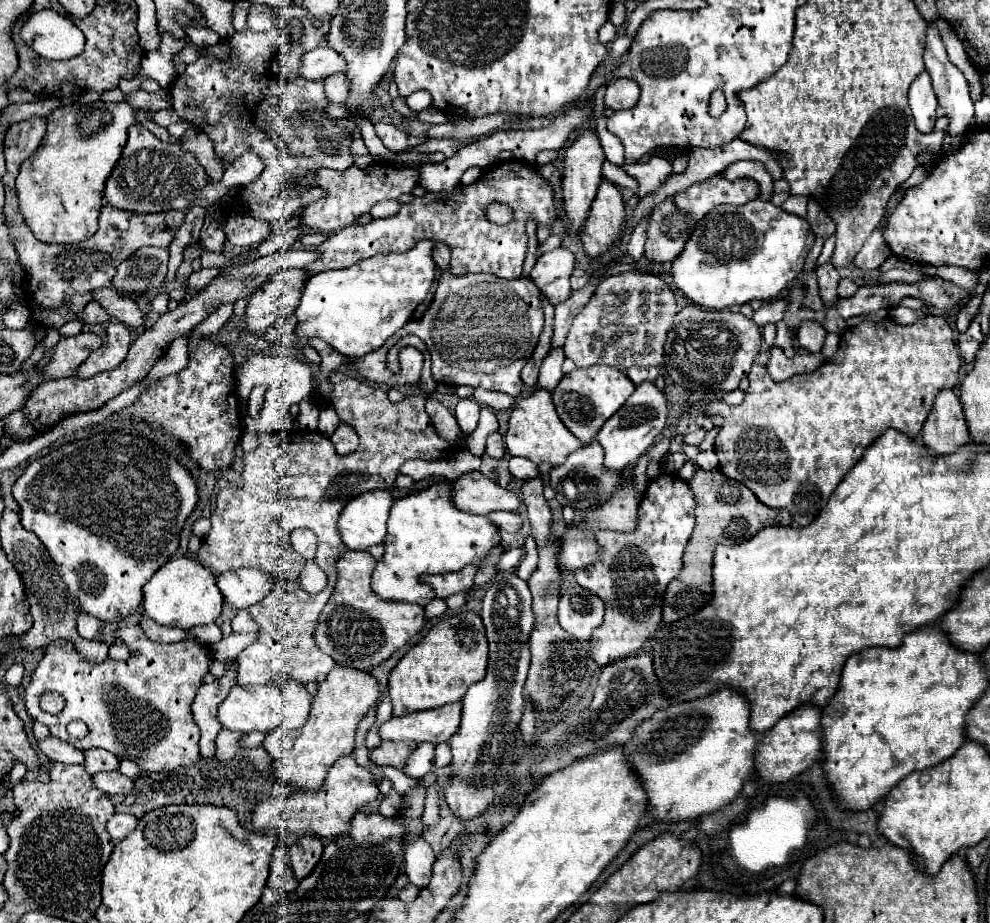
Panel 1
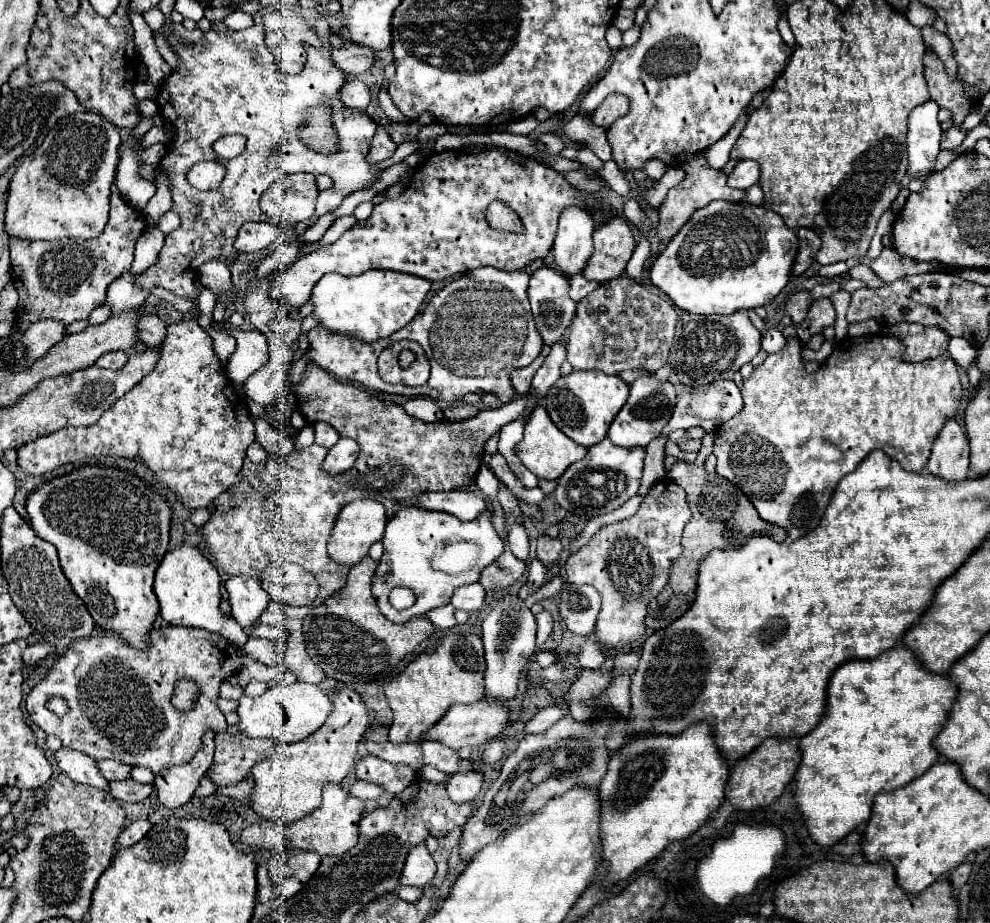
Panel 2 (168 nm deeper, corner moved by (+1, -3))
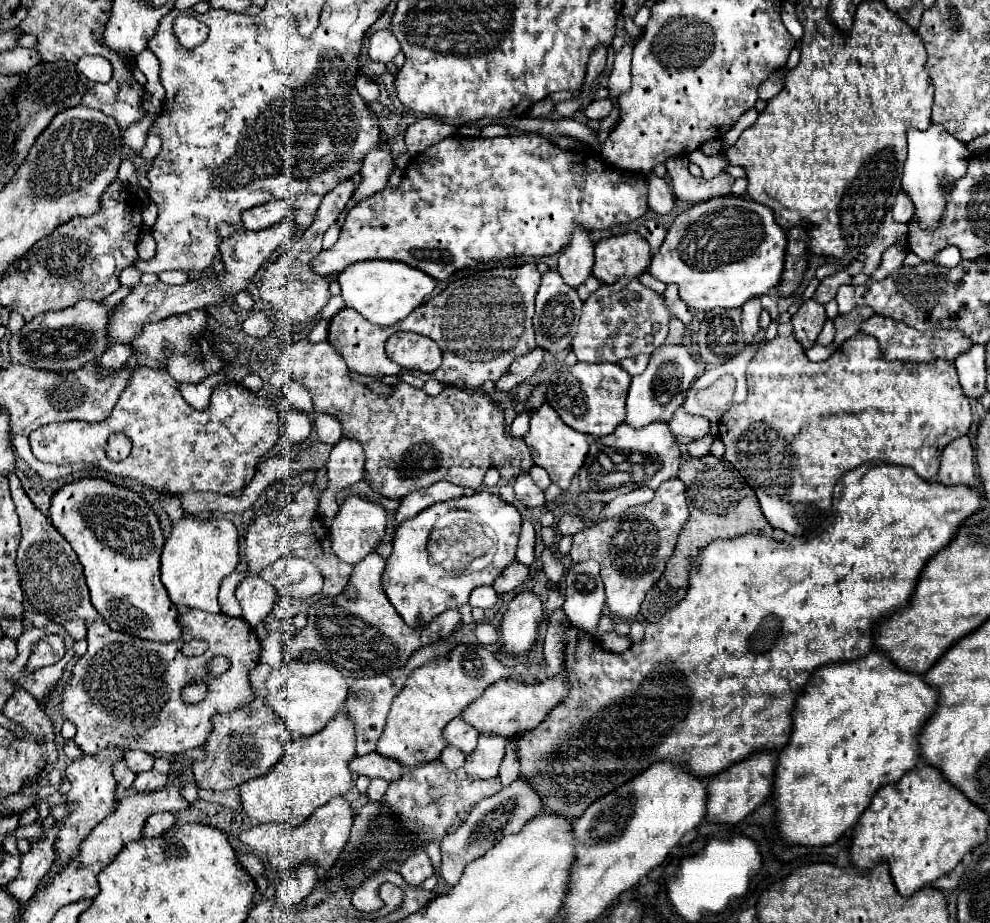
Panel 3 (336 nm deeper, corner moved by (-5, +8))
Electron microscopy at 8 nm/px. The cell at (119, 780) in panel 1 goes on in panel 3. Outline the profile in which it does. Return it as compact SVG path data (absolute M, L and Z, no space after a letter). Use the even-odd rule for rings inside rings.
M147 770L147 772L137 774L137 778L133 782L133 788L135 788L135 792L153 792L153 790L161 790L167 782L169 782L167 774Z

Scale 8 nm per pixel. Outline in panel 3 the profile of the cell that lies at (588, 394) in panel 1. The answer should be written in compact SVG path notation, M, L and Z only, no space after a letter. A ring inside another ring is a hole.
M587 364L563 366L553 372L547 382L547 402L561 416L561 420L577 432L591 436L607 436L625 420L625 396L631 376L619 364Z

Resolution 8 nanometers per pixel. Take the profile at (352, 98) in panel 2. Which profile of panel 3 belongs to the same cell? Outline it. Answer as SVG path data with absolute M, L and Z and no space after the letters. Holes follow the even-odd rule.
M363 74L357 76L357 92L363 100L377 100L379 98L379 86Z

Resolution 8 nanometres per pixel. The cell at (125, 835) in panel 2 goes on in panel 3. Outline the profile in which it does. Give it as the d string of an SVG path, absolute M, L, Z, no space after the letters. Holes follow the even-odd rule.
M159 812L147 818L147 824L143 826L143 838L161 836L165 830L169 830L175 824L175 818L171 812Z

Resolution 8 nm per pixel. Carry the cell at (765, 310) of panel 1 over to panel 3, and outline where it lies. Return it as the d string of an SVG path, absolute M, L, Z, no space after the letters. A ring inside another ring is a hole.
M840 270L819 283L813 299L821 304L827 304L835 298L839 287L843 284L851 284L851 276L844 270Z

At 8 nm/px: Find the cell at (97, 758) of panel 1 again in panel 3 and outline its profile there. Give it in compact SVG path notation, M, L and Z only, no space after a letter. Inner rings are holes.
M127 750L123 754L123 760L125 760L127 768L131 768L135 774L139 774L139 772L151 770L155 758L151 754L147 754L147 752L141 752L141 750Z

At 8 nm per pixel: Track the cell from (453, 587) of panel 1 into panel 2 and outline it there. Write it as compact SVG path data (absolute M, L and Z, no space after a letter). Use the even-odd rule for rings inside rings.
M459 587L451 599L451 605L463 611L479 611L483 603L485 603L483 587Z

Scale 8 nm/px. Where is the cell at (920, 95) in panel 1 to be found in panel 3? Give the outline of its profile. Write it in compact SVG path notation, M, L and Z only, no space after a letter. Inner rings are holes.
M931 124L927 130L911 128L907 132L909 138L909 154L903 168L903 190L911 196L915 204L915 216L921 222L921 228L933 228L945 210L945 190L949 184L953 184L957 178L961 178L967 170L967 162L971 158L971 152L963 142L953 138L943 124Z

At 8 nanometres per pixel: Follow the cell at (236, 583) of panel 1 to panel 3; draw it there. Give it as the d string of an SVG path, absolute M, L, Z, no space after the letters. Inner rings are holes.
M245 576L239 582L235 596L243 608L241 618L247 620L247 624L251 624L253 628L267 618L273 604L277 602L275 588L263 582L259 576Z

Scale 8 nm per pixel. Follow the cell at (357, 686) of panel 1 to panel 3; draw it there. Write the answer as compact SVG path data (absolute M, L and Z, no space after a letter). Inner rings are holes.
M339 712L321 732L291 742L285 756L273 764L267 774L247 780L241 786L241 804L245 814L257 822L285 822L289 826L303 824L333 796L351 790L351 758L355 758L355 724L351 724L347 712Z

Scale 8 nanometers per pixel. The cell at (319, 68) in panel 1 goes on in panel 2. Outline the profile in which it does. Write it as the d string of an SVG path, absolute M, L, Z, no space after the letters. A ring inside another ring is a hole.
M351 45L349 49L345 47L333 49L331 57L333 57L333 63L341 67L347 77L355 77L359 73L369 71L377 61L377 55L371 51L371 47L365 47L365 45Z

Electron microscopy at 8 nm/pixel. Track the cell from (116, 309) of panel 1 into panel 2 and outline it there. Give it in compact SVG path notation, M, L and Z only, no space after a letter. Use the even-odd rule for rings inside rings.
M141 317L139 321L139 339L147 345L147 347L161 347L161 343L167 337L167 323L157 317Z

